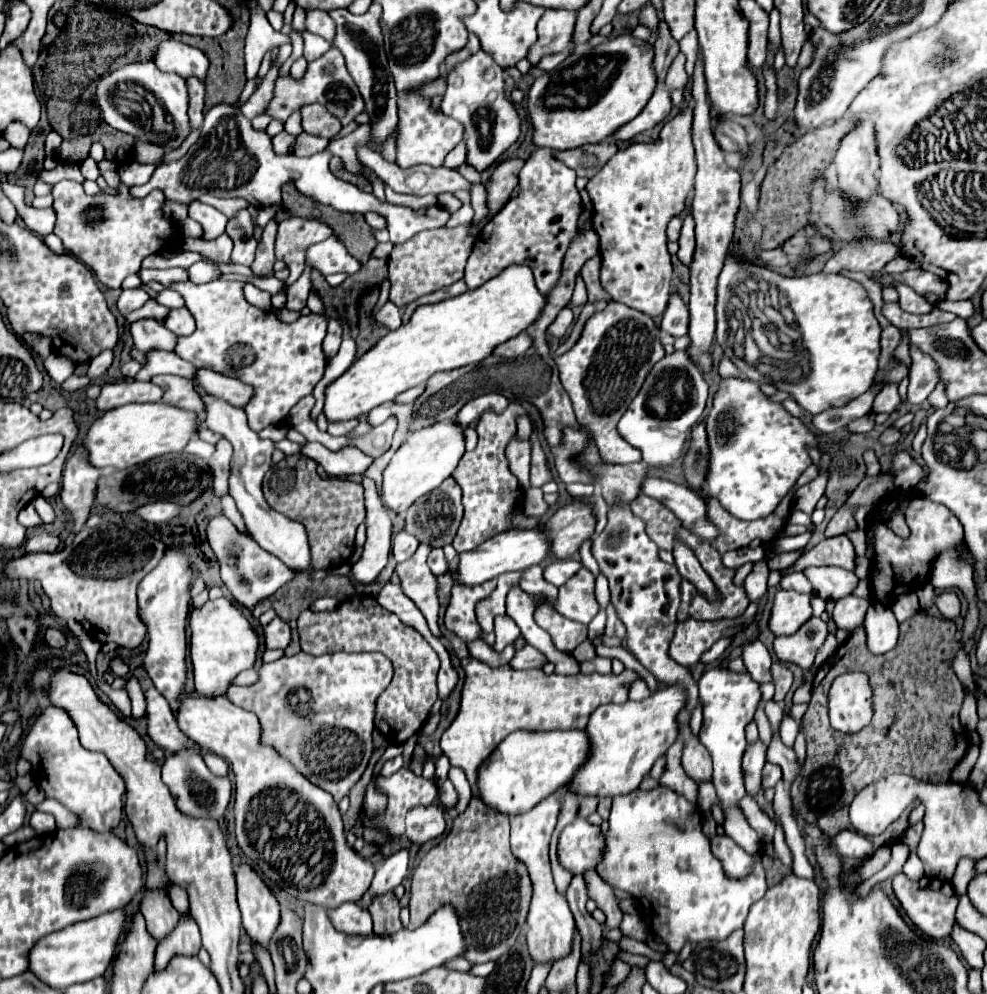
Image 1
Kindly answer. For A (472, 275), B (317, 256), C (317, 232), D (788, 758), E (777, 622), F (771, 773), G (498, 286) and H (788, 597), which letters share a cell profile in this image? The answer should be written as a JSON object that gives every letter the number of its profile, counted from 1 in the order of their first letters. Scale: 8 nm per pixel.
{"A":1,"B":2,"C":3,"D":4,"E":5,"F":6,"G":7,"H":5}

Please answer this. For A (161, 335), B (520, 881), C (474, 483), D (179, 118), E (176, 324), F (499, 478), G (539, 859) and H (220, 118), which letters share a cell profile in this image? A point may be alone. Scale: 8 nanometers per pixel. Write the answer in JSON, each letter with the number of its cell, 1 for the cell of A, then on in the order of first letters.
{"A":1,"B":2,"C":3,"D":4,"E":5,"F":3,"G":6,"H":7}

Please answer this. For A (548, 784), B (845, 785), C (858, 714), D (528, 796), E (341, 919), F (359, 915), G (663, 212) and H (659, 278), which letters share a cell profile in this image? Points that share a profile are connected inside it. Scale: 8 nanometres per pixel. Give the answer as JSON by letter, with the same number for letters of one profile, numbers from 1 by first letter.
{"A":1,"B":2,"C":3,"D":1,"E":4,"F":4,"G":5,"H":5}

